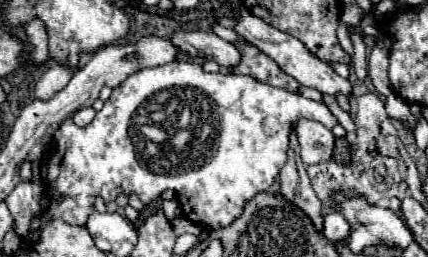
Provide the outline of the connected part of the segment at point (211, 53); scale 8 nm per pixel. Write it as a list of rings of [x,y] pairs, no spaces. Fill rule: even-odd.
[[[175,32],[171,42],[179,46],[181,54],[191,58],[205,58],[215,60],[223,68],[231,68],[239,62],[239,52],[231,42],[221,40],[213,32]]]

